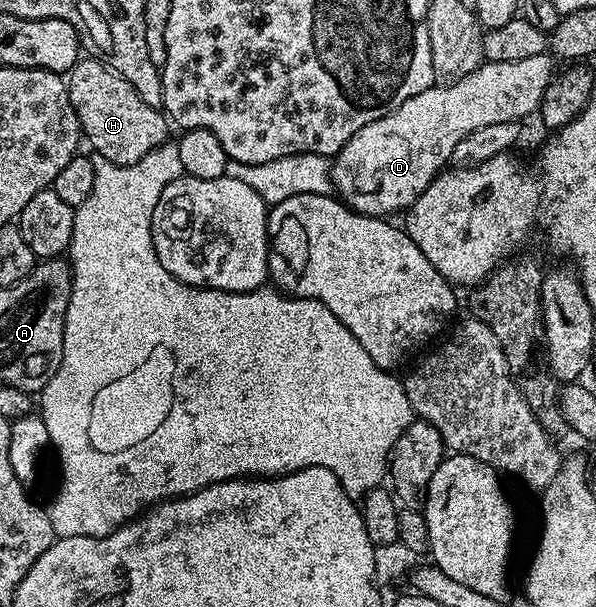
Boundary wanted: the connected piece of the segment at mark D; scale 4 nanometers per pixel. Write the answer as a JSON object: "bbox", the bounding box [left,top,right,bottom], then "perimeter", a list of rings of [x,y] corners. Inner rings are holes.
{"bbox":[331,53,557,216],"perimeter":[[[544,53],[532,56],[527,60],[517,60],[516,63],[501,63],[484,61],[473,72],[469,72],[469,76],[459,78],[450,84],[432,84],[425,92],[417,92],[417,96],[409,96],[409,100],[405,100],[405,104],[401,104],[393,112],[389,112],[385,116],[381,116],[381,120],[373,120],[373,124],[365,124],[365,128],[361,128],[361,132],[357,132],[349,139],[343,147],[339,149],[339,153],[334,155],[333,165],[331,168],[331,181],[333,190],[342,201],[346,202],[351,209],[356,210],[359,214],[370,214],[372,216],[395,216],[400,212],[406,211],[421,196],[421,192],[425,192],[425,188],[429,188],[429,184],[440,172],[451,162],[453,152],[457,148],[457,144],[461,144],[461,140],[465,140],[465,136],[469,136],[469,132],[477,132],[477,128],[485,128],[489,124],[501,124],[502,122],[518,122],[527,120],[527,117],[534,115],[539,109],[541,100],[545,96],[545,88],[549,88],[551,79],[556,73],[557,66],[553,61],[550,53]]]}

